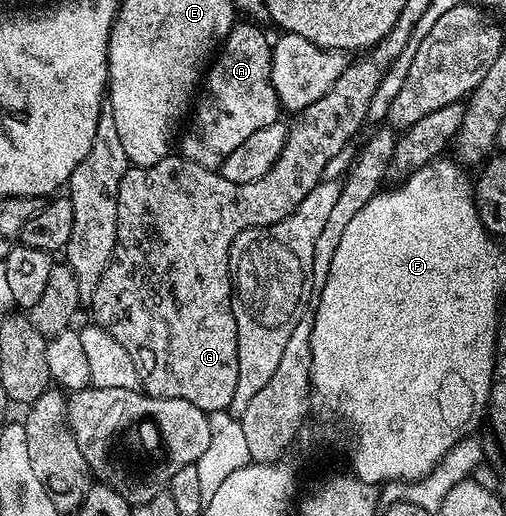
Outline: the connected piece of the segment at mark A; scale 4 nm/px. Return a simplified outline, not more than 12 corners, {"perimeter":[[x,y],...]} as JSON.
{"perimeter":[[236,23],[201,81],[178,151],[222,169],[280,119],[272,41]]}

